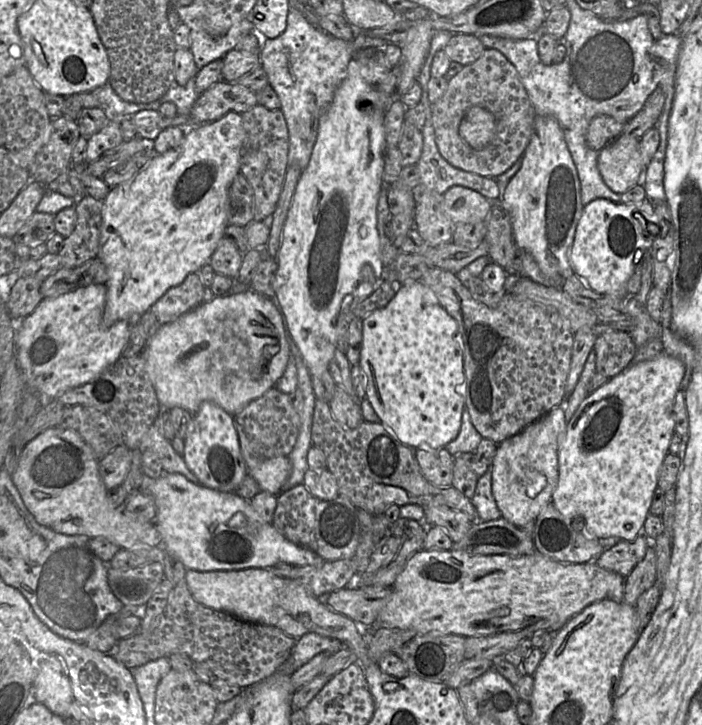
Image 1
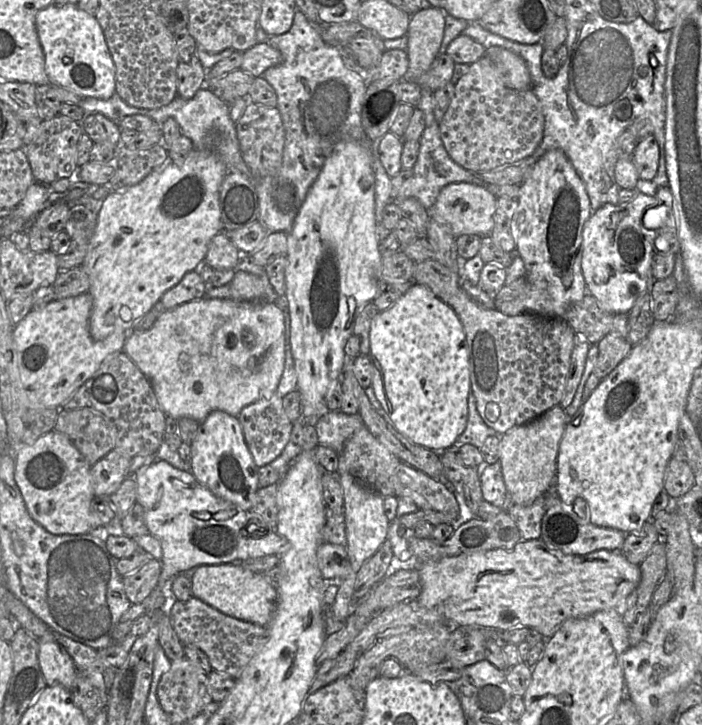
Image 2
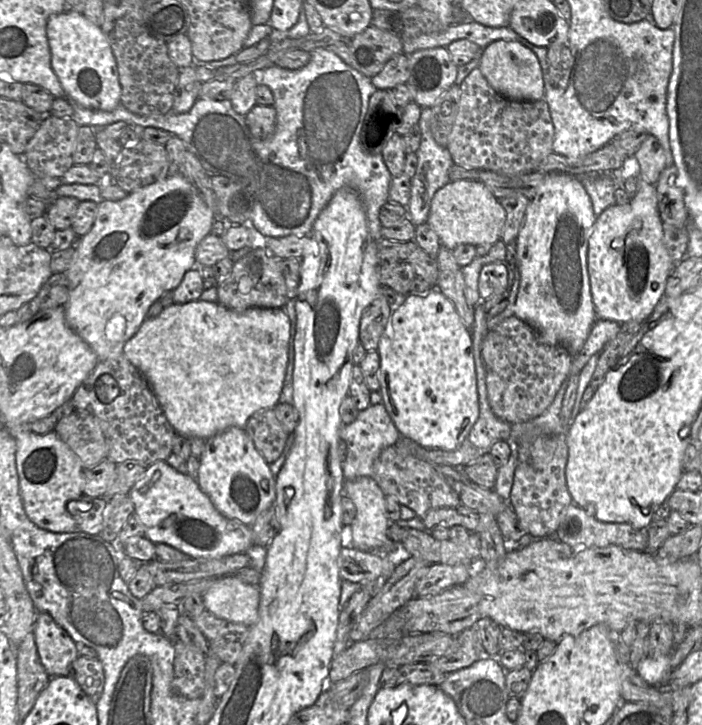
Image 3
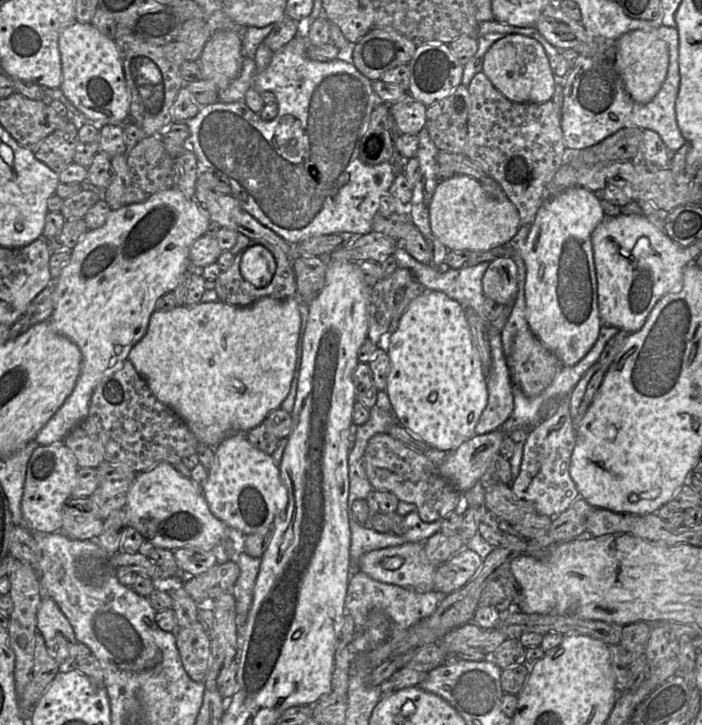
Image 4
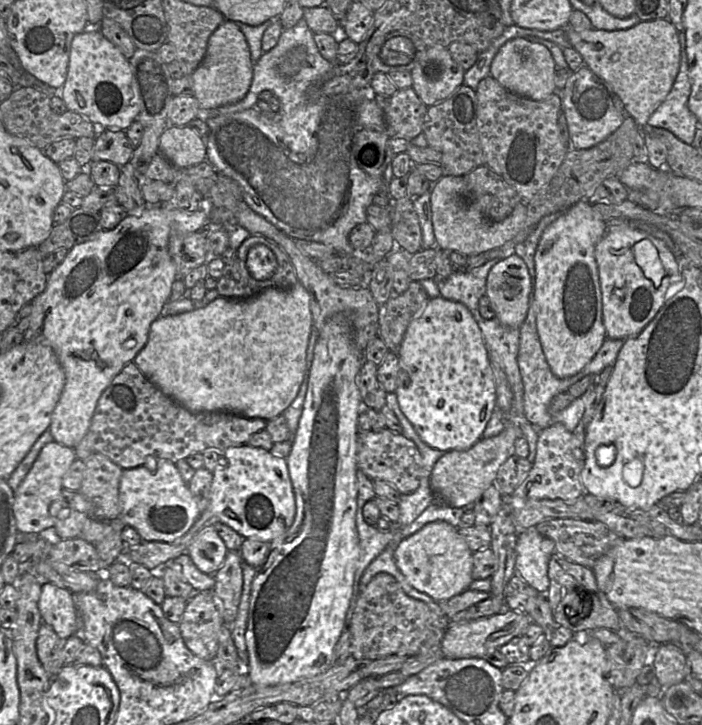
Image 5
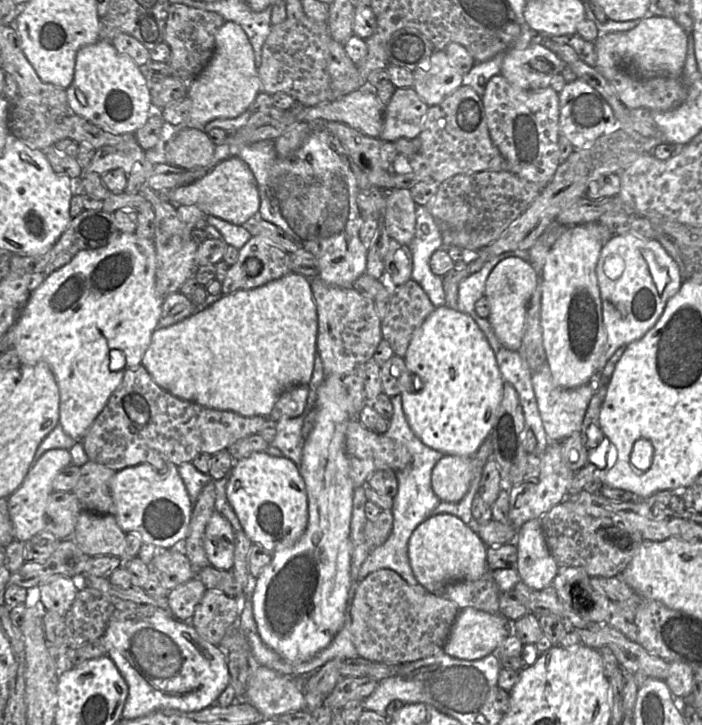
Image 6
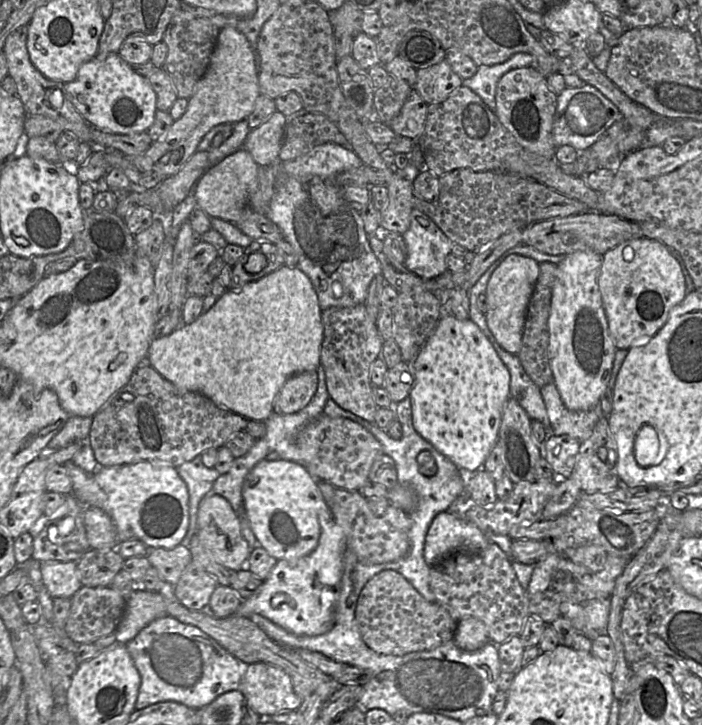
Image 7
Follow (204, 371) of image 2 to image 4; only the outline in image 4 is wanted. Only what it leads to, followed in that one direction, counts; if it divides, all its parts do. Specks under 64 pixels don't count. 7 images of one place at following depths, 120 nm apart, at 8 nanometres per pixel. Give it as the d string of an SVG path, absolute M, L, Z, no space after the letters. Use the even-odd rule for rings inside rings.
M265 296L246 307L218 300L178 305L168 311L155 310L145 335L131 348L128 360L145 379L154 396L185 422L200 444L216 447L232 435L246 435L278 409L287 397L301 327L299 303L297 296L285 299Z

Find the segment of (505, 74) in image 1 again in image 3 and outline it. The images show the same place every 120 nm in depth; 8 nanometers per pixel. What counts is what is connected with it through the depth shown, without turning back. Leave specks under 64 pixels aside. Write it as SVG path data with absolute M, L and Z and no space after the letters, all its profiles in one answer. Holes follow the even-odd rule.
M479 67L472 70L459 86L459 109L446 147L454 164L490 170L506 176L522 176L536 172L539 164L553 153L554 125L547 102L544 99L515 101L501 96L488 83Z

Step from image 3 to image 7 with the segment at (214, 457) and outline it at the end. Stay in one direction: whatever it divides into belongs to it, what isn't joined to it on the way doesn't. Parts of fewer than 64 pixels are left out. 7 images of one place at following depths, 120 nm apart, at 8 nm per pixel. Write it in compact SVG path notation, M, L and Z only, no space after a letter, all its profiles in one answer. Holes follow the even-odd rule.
M289 460L259 461L245 478L242 498L257 544L277 560L296 562L310 554L318 544L321 527L332 518L317 480L303 465Z

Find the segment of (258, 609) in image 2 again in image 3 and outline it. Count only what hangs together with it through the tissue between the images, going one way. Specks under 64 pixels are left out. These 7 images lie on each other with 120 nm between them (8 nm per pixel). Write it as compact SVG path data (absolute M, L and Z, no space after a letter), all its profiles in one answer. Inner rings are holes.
M233 576L208 577L212 578L212 584L201 595L205 608L217 618L225 619L229 622L252 626L258 619L258 608L260 602L260 590L258 585L243 583Z

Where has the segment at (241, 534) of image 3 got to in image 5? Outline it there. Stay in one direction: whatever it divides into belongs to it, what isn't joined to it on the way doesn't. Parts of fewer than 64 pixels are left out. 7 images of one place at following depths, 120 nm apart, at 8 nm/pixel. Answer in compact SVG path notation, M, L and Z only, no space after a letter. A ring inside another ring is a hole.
M152 458L145 465L123 469L119 484L121 513L118 517L132 526L145 541L173 542L183 536L201 512L175 464Z

